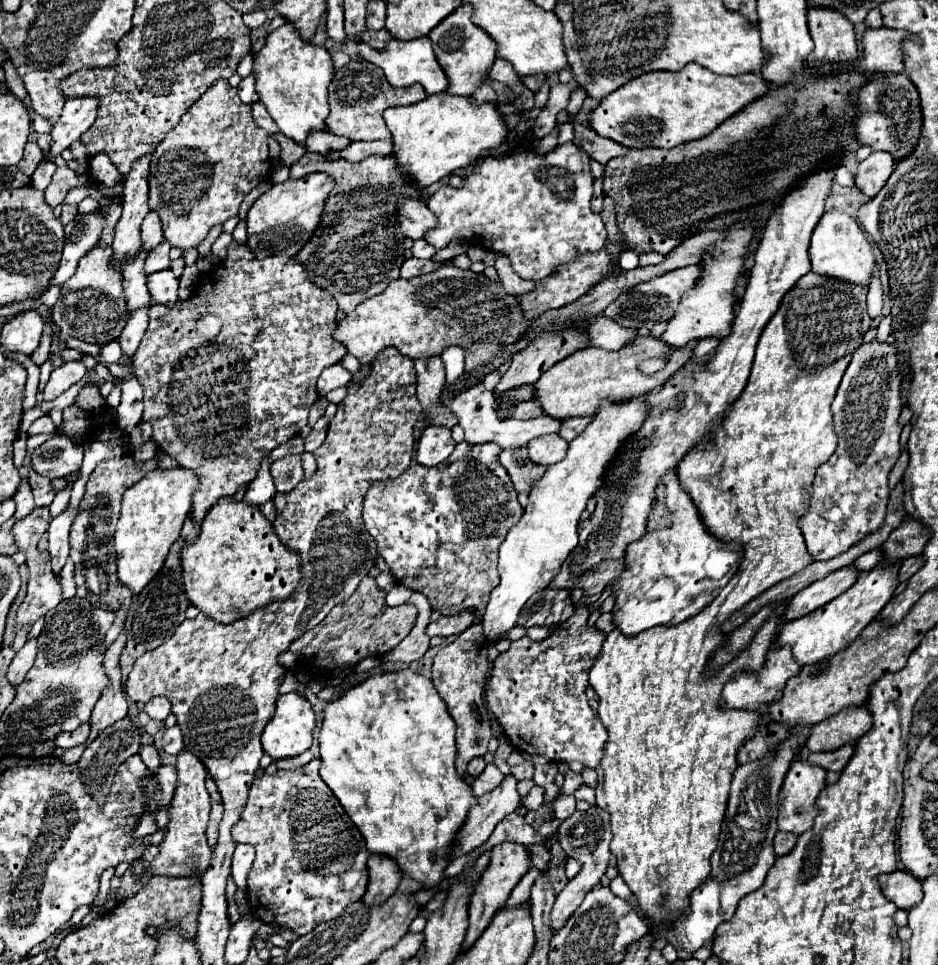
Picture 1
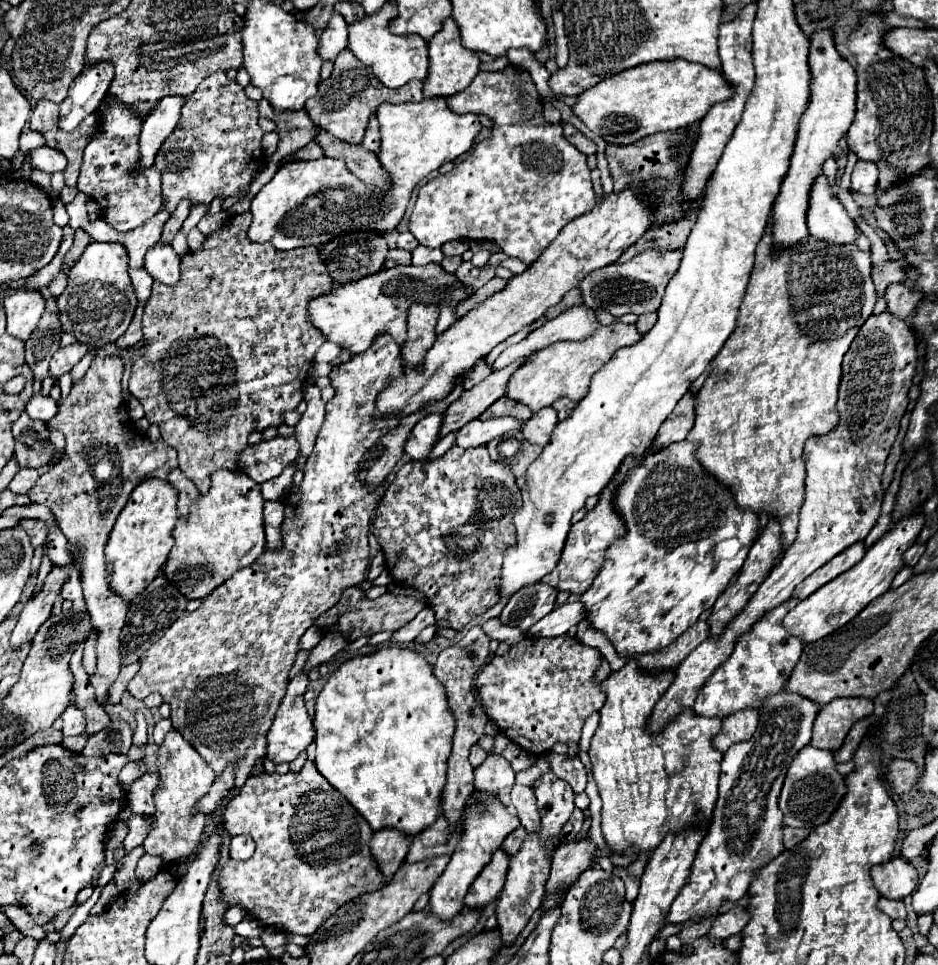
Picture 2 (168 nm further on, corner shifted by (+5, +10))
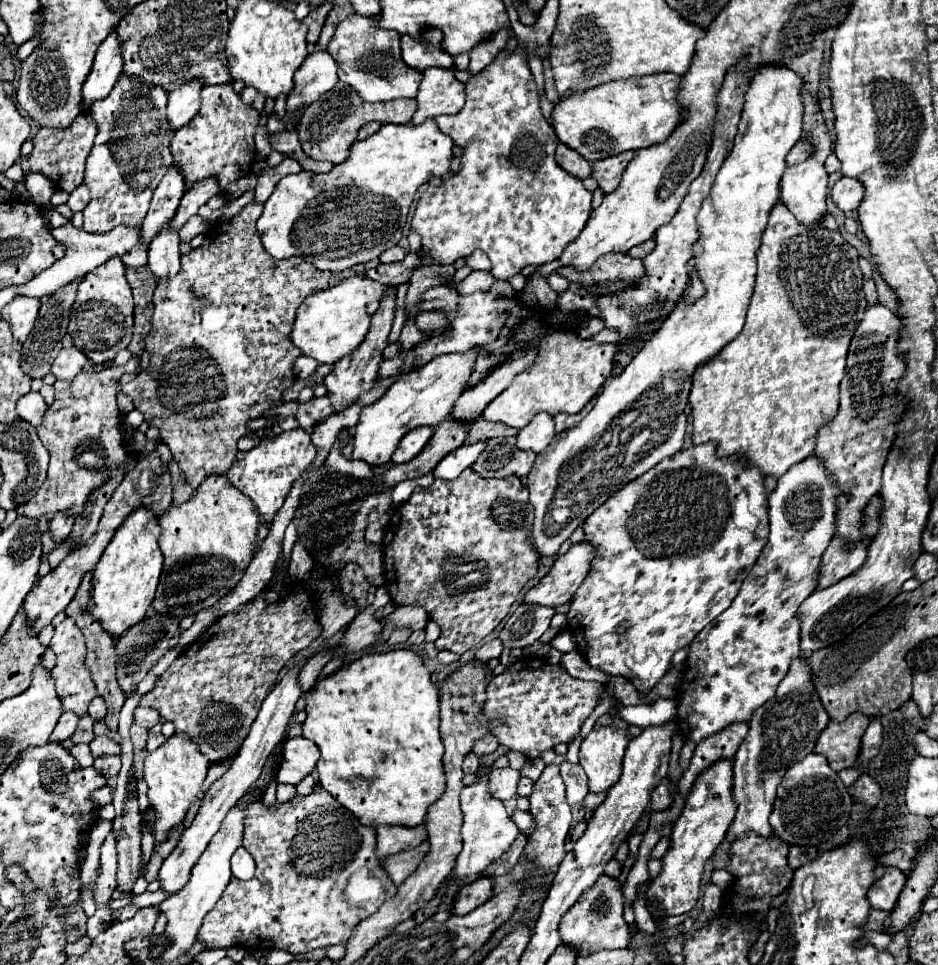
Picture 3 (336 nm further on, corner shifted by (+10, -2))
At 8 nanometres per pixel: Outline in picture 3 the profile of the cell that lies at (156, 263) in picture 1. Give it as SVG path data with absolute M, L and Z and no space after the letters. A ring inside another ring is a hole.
M208 178L204 182L198 182L196 186L192 186L180 200L180 206L174 214L174 218L170 220L170 230L172 232L180 232L180 228L188 222L188 218L192 218L198 208L202 204L206 204L212 196L218 194L218 186L216 186L216 180L214 178Z

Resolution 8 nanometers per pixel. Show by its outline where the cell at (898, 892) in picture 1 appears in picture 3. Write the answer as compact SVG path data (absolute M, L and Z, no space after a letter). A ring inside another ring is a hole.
M888 868L886 874L880 880L876 880L870 886L868 894L866 894L870 904L872 904L872 908L892 912L896 902L898 902L898 896L900 896L904 884L906 884L906 876L898 868Z

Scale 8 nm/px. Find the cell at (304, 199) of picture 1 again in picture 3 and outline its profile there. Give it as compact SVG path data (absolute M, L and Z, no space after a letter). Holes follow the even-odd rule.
M432 118L420 126L384 124L366 140L356 140L350 148L350 158L342 164L336 164L328 174L314 174L304 170L284 176L276 184L272 196L266 200L264 210L256 222L256 232L260 234L264 250L276 260L302 256L318 270L330 270L334 274L378 258L384 250L398 244L416 190L432 176L442 178L450 174L454 160L452 150L452 138L448 138Z

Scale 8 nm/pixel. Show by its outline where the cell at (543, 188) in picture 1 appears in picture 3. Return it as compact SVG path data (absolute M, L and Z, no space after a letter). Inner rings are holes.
M516 48L514 54L500 52L492 64L466 82L466 104L462 112L458 118L456 114L436 118L440 130L452 136L454 144L464 148L464 154L460 172L446 178L438 188L428 186L418 200L410 230L420 234L422 250L434 262L454 264L478 248L492 260L492 276L498 280L508 280L524 272L526 266L556 260L564 246L582 232L592 212L592 192L584 188L580 178L556 164L554 152L558 138L552 124L548 124L540 112L534 76L520 48Z

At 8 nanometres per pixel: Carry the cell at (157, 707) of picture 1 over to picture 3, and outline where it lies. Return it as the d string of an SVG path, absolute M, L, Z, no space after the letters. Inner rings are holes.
M138 706L134 710L134 722L138 726L142 726L142 728L152 728L152 726L156 726L160 722L160 714L154 708L142 708L142 706Z

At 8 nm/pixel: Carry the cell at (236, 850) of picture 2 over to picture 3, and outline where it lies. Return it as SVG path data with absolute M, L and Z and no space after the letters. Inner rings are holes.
M238 848L232 856L232 874L240 880L250 880L254 876L254 858L244 848Z

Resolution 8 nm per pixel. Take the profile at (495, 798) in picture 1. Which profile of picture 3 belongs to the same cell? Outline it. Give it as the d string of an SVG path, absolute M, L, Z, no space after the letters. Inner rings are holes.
M424 840L414 850L406 850L406 852L400 852L400 854L394 854L394 856L386 858L382 862L382 866L388 872L388 876L392 878L392 882L396 886L400 886L418 868L418 864L424 860L426 852L428 852L428 840Z

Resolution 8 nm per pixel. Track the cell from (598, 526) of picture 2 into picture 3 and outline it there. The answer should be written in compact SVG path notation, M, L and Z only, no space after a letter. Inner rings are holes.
M590 542L574 544L566 554L558 556L550 572L526 592L524 602L552 608L568 604L576 588L580 588L580 582L584 582L594 554L596 550Z

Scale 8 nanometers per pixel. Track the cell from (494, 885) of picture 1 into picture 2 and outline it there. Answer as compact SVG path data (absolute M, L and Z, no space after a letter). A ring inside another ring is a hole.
M497 850L497 854L493 854L493 860L481 870L481 874L471 884L465 896L465 904L469 908L485 908L487 904L491 904L503 890L507 866L509 856L503 850Z

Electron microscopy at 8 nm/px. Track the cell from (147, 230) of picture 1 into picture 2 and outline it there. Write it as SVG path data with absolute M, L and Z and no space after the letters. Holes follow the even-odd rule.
M113 100L107 104L109 108L101 118L101 134L85 148L77 188L99 204L101 218L109 226L119 232L127 232L145 224L163 206L161 172L153 170L153 166L145 168L143 172L137 172L141 160L137 144L143 128L141 114L123 102Z

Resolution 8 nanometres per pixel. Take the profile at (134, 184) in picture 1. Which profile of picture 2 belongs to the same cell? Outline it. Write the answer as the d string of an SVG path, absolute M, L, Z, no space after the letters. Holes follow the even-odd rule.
M165 96L159 106L145 118L143 132L139 138L139 150L143 162L139 162L139 170L145 170L153 164L159 148L167 140L167 136L175 130L179 118L181 118L181 108L185 106L185 98L181 96Z

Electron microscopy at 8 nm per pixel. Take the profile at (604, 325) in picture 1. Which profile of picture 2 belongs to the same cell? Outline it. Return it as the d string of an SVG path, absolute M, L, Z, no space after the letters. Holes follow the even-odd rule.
M573 306L553 320L547 320L541 328L533 330L525 340L505 348L493 362L493 370L501 370L517 360L529 358L531 354L561 342L561 340L583 340L599 326L595 310L585 310L585 306Z

